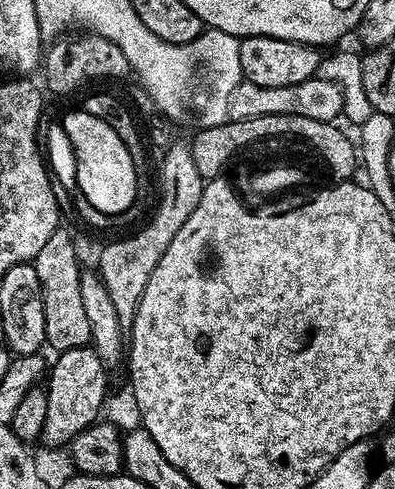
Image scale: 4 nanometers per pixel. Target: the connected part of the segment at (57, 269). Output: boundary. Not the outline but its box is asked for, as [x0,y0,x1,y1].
[34,230,91,353]

